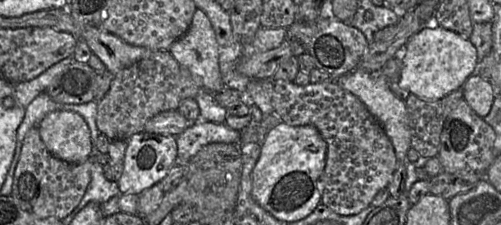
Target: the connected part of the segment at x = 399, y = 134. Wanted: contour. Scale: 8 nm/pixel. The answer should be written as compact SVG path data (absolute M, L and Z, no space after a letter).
M357 67L335 81L341 88L357 96L365 104L370 114L381 124L393 144L397 160L404 161L407 159L407 152L411 147L411 137L406 104L405 101L390 91L390 82L382 70L368 72L363 68Z

